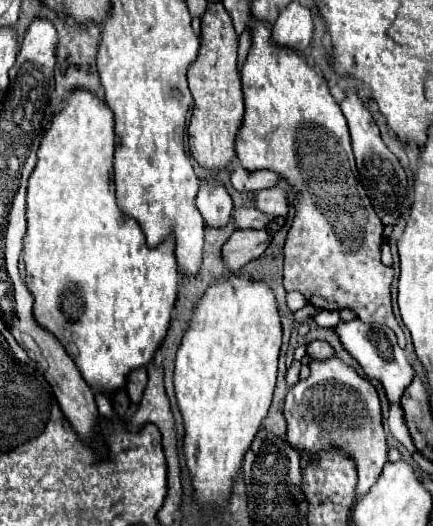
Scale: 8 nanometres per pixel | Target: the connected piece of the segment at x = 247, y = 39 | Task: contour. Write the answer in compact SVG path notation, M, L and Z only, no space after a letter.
M245 30L241 36L239 36L239 60L237 60L237 68L241 70L241 66L245 64L245 58L247 58L247 48L251 46L251 32Z

